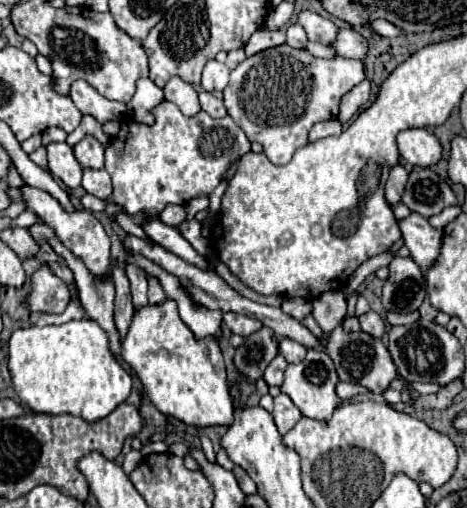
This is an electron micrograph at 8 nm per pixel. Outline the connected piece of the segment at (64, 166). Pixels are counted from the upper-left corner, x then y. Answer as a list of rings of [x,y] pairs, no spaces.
[[[49,143],[47,147],[47,161],[49,161],[49,171],[53,177],[59,177],[69,189],[81,185],[81,173],[83,167],[75,159],[73,147],[69,143]]]

